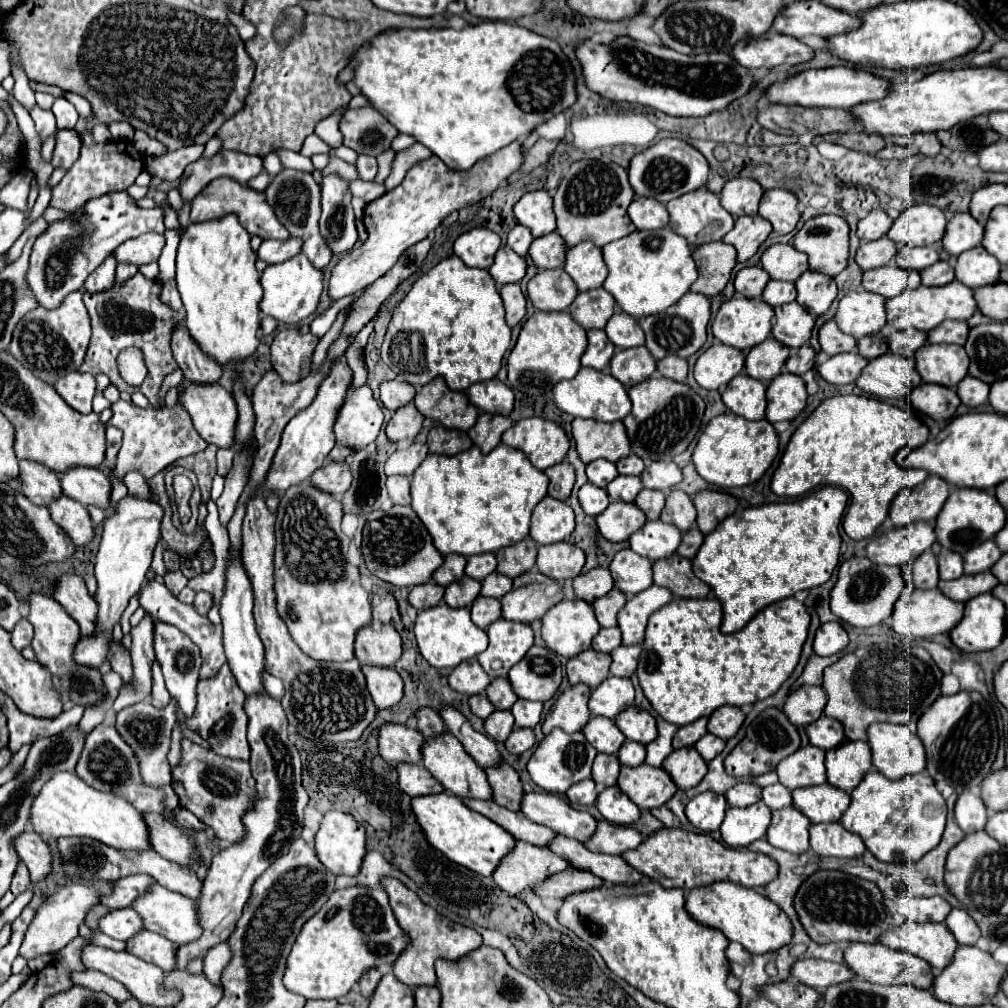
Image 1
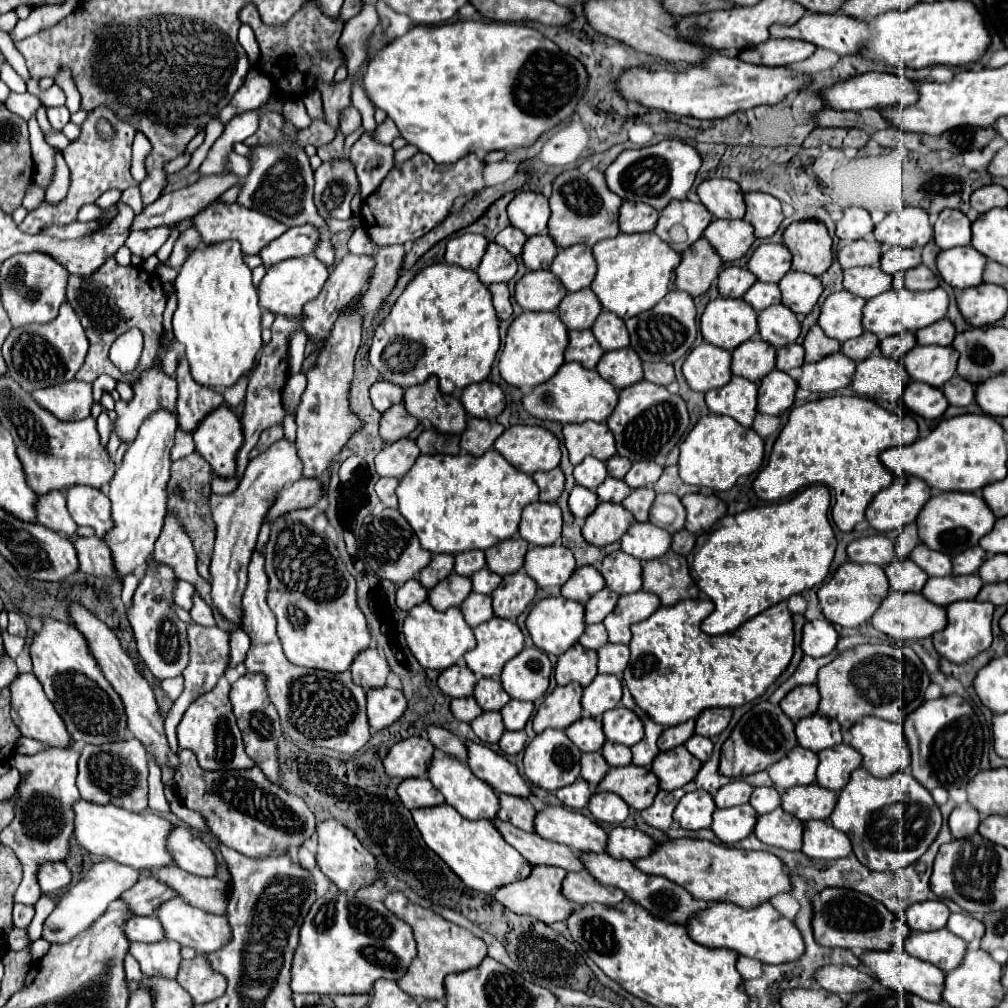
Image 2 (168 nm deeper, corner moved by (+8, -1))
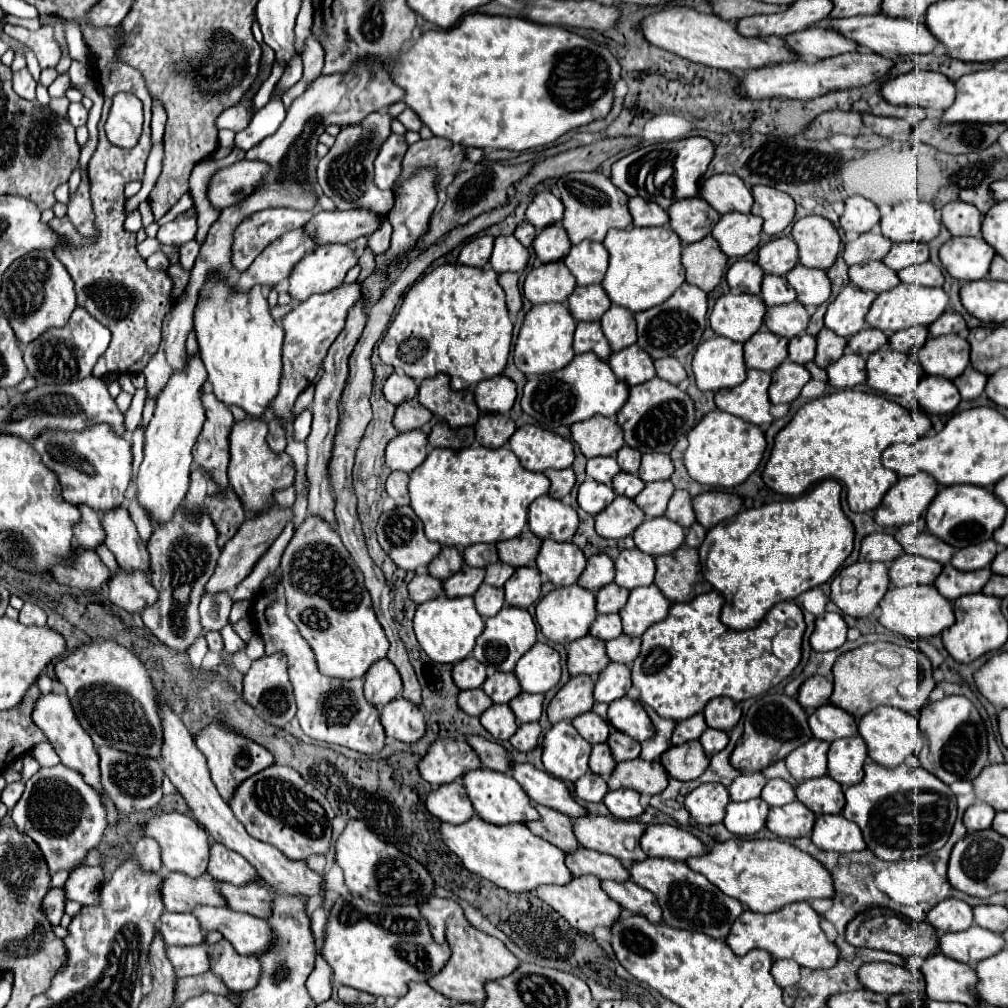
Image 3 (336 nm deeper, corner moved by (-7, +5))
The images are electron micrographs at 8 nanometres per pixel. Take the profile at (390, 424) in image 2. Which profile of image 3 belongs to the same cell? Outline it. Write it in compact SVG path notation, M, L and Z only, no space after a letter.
M409 399L397 405L393 425L397 431L413 431L413 429L421 429L431 417L433 413L429 413L423 405L419 405L417 399Z

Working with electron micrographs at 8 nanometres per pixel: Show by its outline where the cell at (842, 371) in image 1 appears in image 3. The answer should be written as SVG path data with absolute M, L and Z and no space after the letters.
M845 353L827 367L827 381L835 389L855 387L865 381L865 359L859 353Z

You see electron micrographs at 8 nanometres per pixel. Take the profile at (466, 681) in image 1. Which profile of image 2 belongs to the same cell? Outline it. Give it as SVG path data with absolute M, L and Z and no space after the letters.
M464 663L444 669L438 677L440 691L444 691L450 697L470 697L474 685L476 685L476 677Z

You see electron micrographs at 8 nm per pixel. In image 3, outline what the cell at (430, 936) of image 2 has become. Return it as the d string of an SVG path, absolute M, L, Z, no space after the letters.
M429 897L427 901L419 903L419 911L421 911L421 915L447 915L445 937L447 937L447 945L451 949L451 957L445 963L445 967L427 981L435 991L445 995L447 999L457 1001L457 1003L481 1003L485 997L485 993L483 993L485 981L505 977L507 973L511 973L511 969L515 969L515 965L519 965L519 959L497 937L491 937L491 935L475 929L465 919L461 907L453 899Z

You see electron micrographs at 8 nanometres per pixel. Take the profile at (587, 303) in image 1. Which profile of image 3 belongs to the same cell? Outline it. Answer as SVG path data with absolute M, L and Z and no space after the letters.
M601 285L575 287L569 295L569 311L577 321L599 321L611 307L611 301Z

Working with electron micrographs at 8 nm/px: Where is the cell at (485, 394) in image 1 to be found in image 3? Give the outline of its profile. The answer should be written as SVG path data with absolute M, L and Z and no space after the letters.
M505 375L485 379L475 387L475 401L483 413L509 413L515 399L515 383Z

